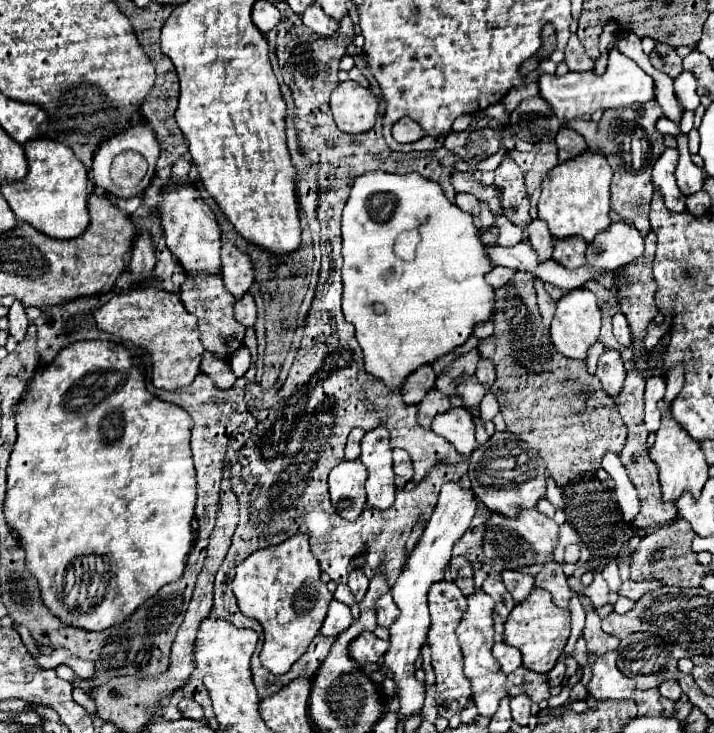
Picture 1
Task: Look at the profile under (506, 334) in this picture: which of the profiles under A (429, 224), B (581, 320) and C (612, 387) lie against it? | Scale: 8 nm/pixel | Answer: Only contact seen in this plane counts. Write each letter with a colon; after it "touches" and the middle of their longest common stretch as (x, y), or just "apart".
A: touches (493, 303)
B: touches (560, 352)
C: touches (601, 386)

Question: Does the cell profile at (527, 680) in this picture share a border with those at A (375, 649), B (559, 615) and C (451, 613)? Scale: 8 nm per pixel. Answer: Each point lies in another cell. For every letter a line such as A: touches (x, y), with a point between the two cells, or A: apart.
A: apart
B: touches (533, 670)
C: apart

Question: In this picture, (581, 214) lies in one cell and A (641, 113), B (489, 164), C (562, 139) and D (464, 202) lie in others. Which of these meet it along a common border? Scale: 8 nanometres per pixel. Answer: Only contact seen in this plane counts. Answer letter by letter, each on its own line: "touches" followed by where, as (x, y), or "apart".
A: touches (611, 169)
B: apart
C: touches (574, 157)
D: apart

